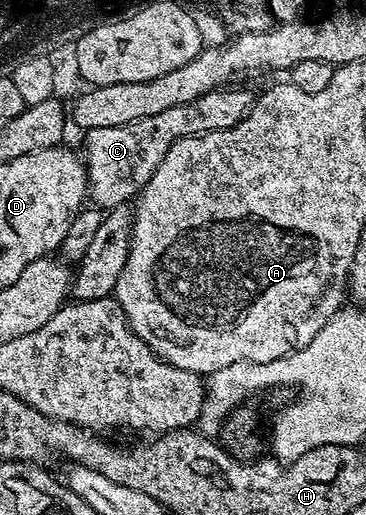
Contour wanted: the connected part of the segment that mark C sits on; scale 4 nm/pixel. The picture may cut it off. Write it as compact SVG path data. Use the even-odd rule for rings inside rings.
M227 87L222 91L206 93L193 103L181 103L181 107L169 107L158 115L125 123L121 127L97 127L86 130L81 149L87 166L87 197L92 206L104 211L138 198L149 183L153 171L165 159L165 151L182 137L196 137L209 131L228 129L245 119L255 103L256 94L243 87ZM131 197L131 198L130 198Z

